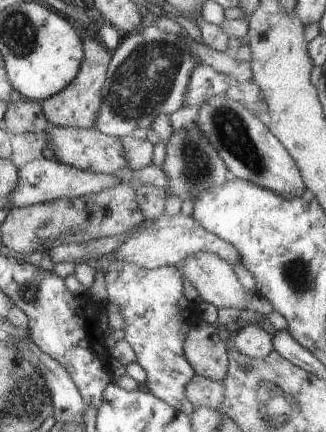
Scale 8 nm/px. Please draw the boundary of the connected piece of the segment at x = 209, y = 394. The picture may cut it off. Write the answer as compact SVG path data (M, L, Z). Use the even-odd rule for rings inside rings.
M195 375L186 386L186 398L195 408L208 406L221 409L221 404L224 402L224 384Z

